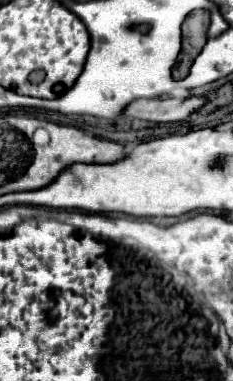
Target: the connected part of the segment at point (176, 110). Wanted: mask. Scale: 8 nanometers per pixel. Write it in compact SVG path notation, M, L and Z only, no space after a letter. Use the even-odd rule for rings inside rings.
M187 97L187 99L137 99L131 101L123 115L133 119L145 119L155 123L185 121L195 109L199 109L207 97Z

